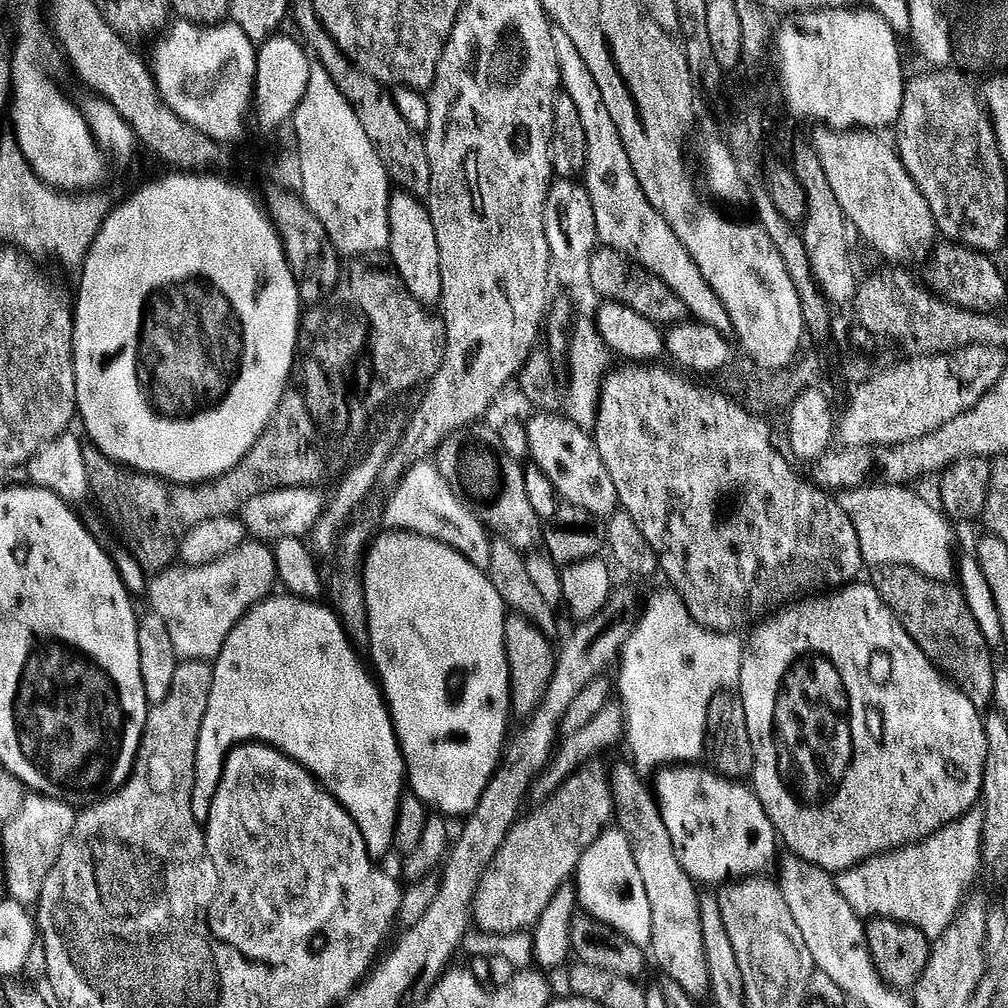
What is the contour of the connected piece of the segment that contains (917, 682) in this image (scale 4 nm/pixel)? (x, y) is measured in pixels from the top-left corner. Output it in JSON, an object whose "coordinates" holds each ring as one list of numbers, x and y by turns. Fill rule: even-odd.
{"coordinates":[[857,582,831,594,793,602,769,615,755,629,757,632,747,637,738,685,742,706,746,706,746,726,750,730,750,742,754,746,756,759,750,777,751,787,783,843,784,840,788,843,787,851,829,874,849,872,872,856,883,856,885,852,895,852,897,848,930,838,938,830,973,811,981,803,984,791,984,767,988,751,981,709,976,708,974,702,970,702,970,698,966,698,966,694,962,694,926,658,926,654,922,654,920,647,912,641,910,634,906,634,898,618,888,609,880,597,880,591,871,583,864,583]]}

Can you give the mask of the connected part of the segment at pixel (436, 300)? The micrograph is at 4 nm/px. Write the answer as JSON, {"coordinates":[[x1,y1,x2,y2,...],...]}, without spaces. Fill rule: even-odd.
{"coordinates":[[399,190,391,193,388,202,390,238,387,251,392,252,391,267,400,275,406,290,420,304,439,305,442,294,442,262,438,254,438,238,434,234,434,222,430,218,423,199]]}

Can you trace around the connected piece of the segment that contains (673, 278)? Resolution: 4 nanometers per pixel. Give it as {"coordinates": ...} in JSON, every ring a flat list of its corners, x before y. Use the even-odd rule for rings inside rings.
{"coordinates":[[557,24,553,25,551,33,558,53,561,87,578,108,582,126,586,129,587,170,584,185,594,206,599,243,613,248,629,260,635,260,647,272,653,272,658,278,662,278,662,282,666,282,666,286,670,286,670,290,674,290,674,294,682,298,689,313,699,323,714,326,714,330,725,334,731,333,732,323,730,314,726,314,726,306,722,306,718,294,710,290,706,278,702,278,686,246,678,242,674,230,670,230,662,214,654,210,654,206,650,206,631,168,630,158,605,104,603,92,589,68,587,57,583,56,572,38,573,33]]}

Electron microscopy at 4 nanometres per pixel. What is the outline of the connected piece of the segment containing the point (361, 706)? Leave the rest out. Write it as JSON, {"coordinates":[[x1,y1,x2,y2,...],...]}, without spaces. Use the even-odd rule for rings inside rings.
{"coordinates":[[283,594,284,596,276,596,273,595,271,598,265,598,260,601,260,603,255,604,252,609,249,610,247,614,245,614,244,619,237,624,235,630,232,631,228,635,228,641,224,643,224,649,220,651,220,655,216,657,214,661,214,667,212,670,212,693,210,694,210,702,208,703,208,713,204,715,204,725,200,728,200,741,198,742,198,750,195,753,194,764,197,765,196,773,194,773,194,779,196,781,196,794,194,797,194,803,197,807,196,809,196,819,200,822,207,821,210,812,209,805,211,805,212,800,215,798,216,788,219,786,220,776,224,772,224,764,228,760,228,754,232,751,233,748,241,745,241,744,251,744,253,742,257,744,268,744,272,748,276,748,280,752,284,752,292,760,297,760,302,766,306,766,310,771,315,774,317,778,320,780,320,784,327,790,330,795,338,801,338,803,343,804,344,808,352,808,352,818,354,818,354,822,358,826,358,830,362,830,362,834,364,835,365,842,368,843,368,850,372,854,373,861,380,862,380,859,383,858,384,855,389,851,390,853,394,848,394,841,396,839,396,815,398,814,398,810,400,809,400,800,403,796,406,795,406,765,404,763,404,754,400,751,400,740,396,737,396,728,392,724,392,713,388,711,388,705,384,698,384,693,377,681,374,679,373,673,369,671,366,667,364,669,364,664,360,661,361,653,357,651,354,647,351,640,349,640,348,636,344,632,344,628,340,625,340,617,336,615,335,611,331,607,325,606,323,608,322,603,313,602,311,600,305,599,297,599,295,596,291,594]]}

